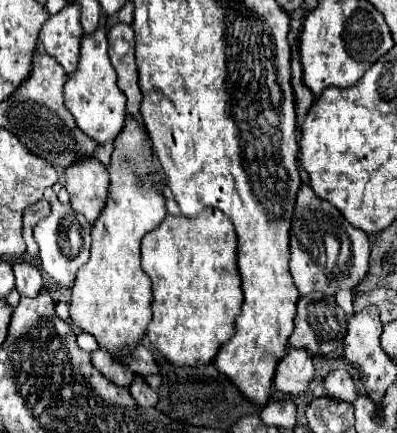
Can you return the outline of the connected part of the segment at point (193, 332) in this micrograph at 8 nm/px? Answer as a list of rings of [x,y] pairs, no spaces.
[[[205,209],[201,211],[197,217],[193,219],[187,219],[187,217],[173,217],[173,215],[167,215],[165,221],[155,227],[153,231],[149,231],[145,237],[143,237],[143,243],[141,243],[141,265],[145,269],[145,273],[151,277],[153,281],[153,319],[147,327],[147,337],[151,341],[151,345],[155,345],[155,349],[175,367],[201,367],[201,365],[207,365],[215,359],[219,347],[229,339],[233,337],[233,321],[237,319],[237,313],[241,313],[241,279],[239,279],[239,273],[237,273],[237,263],[235,263],[235,255],[237,255],[237,237],[235,237],[235,231],[233,231],[233,225],[231,221],[217,209]]]

